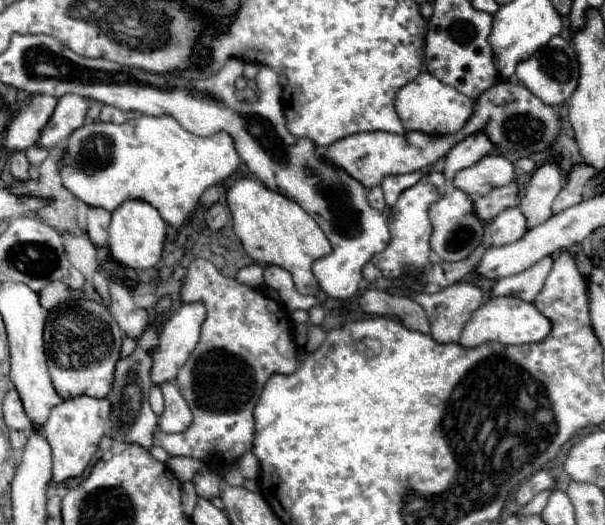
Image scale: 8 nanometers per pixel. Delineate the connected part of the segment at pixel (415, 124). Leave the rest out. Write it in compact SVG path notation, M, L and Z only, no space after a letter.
M428 71L420 73L412 83L404 85L396 95L396 113L402 119L406 131L422 131L426 135L454 135L470 119L474 111L474 99L460 93L452 85L446 85L432 77Z

